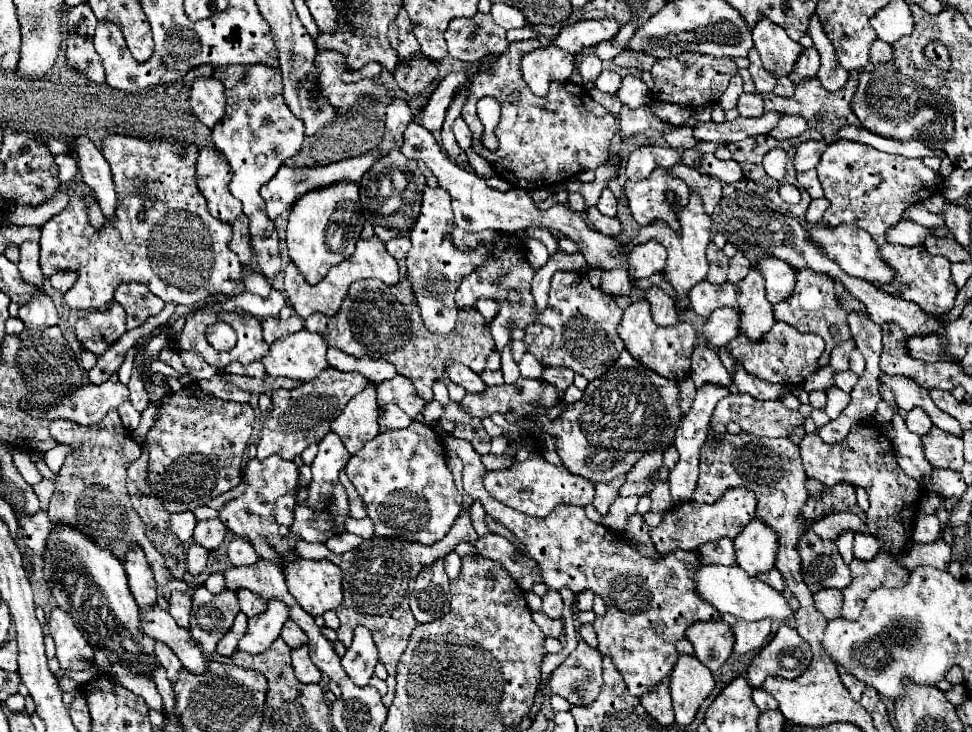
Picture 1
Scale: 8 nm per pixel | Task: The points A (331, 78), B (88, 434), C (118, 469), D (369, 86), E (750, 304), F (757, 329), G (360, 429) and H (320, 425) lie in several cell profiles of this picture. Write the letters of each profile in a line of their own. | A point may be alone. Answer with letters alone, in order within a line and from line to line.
A D
B C
E F
G
H

